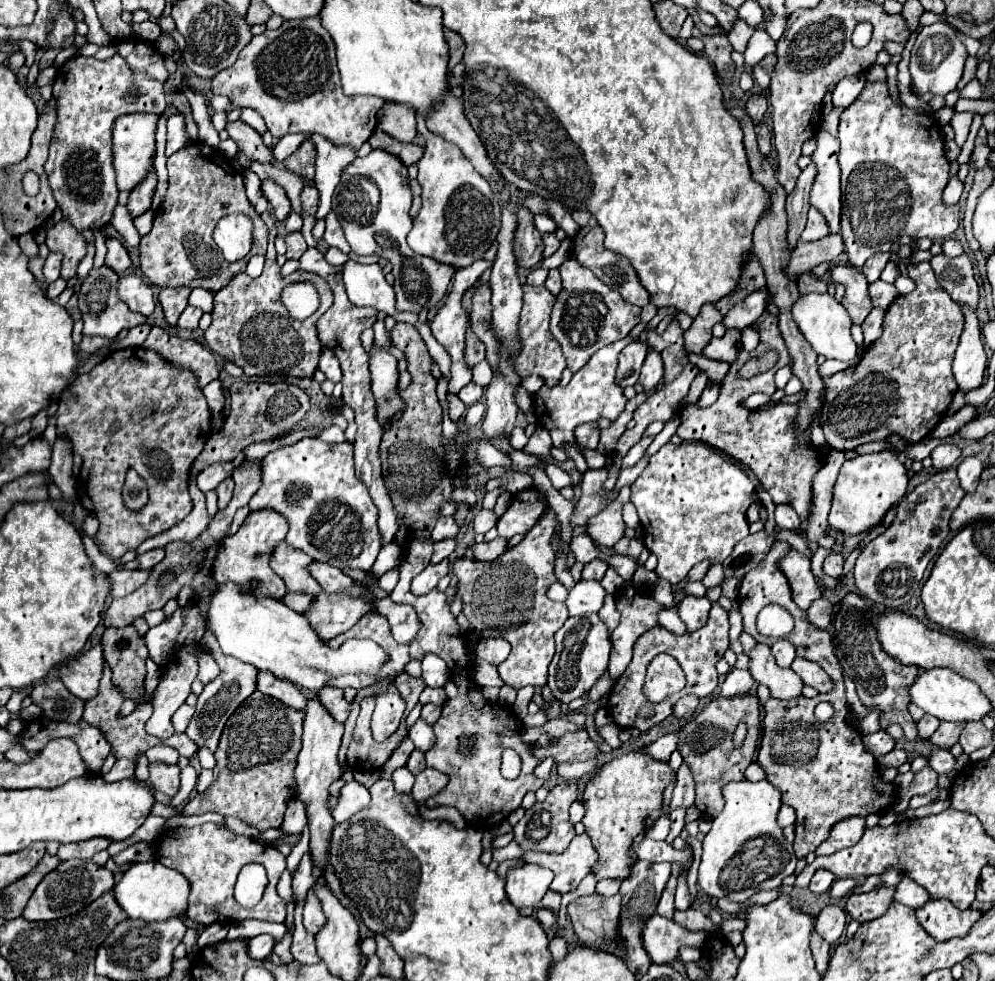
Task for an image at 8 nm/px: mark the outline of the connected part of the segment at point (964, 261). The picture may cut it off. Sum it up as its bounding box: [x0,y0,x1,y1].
[931,255,979,309]

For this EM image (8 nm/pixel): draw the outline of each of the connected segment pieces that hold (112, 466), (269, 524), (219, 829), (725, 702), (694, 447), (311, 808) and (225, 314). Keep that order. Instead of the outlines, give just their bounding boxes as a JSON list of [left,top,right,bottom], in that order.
[[57,347,211,561],[213,509,289,599],[155,823,287,925],[677,695,761,817],[631,443,755,585],[295,695,343,867],[205,211,333,377]]

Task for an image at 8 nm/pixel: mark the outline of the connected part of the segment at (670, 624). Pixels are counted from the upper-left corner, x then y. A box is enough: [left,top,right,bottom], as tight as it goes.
[659,609,689,635]

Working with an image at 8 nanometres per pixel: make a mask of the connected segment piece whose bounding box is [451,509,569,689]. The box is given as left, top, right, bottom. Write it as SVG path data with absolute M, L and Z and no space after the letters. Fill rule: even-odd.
M551 509L545 511L545 517L537 521L537 525L519 545L491 563L479 563L475 559L463 557L451 565L451 571L459 579L457 593L463 597L463 613L471 625L483 635L483 639L503 637L511 643L513 649L509 659L497 669L499 677L513 689L521 689L525 685L543 687L547 683L547 667L555 653L553 637L569 617L563 603L555 603L545 595L547 585L557 579L553 573L555 551L551 545L555 531L553 517L555 513ZM501 609L505 609L503 615ZM485 621L493 621L493 625L497 625L493 633L481 629Z

